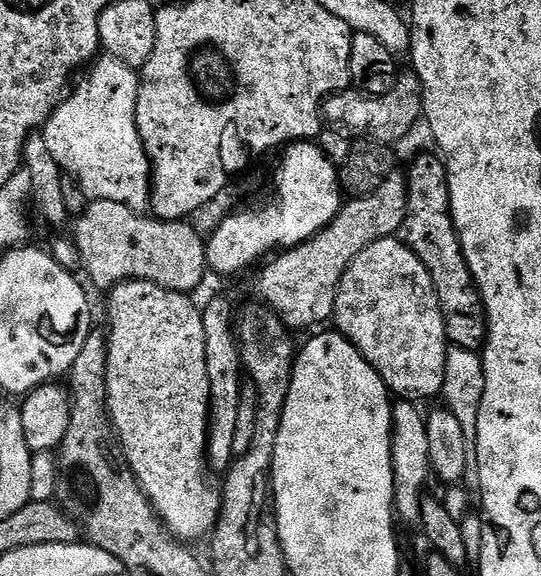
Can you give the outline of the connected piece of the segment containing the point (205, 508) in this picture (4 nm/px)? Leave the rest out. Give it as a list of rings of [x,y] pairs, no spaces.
[[[123,282],[112,287],[107,298],[108,417],[112,419],[112,428],[124,451],[124,458],[173,538],[188,544],[199,538],[207,539],[216,527],[220,508],[214,504],[214,494],[212,498],[208,478],[204,475],[210,375],[206,372],[206,328],[201,307],[196,307],[189,295],[162,288],[153,282]]]

